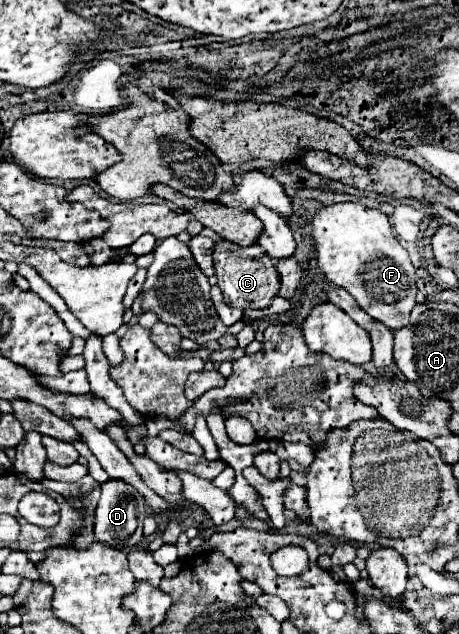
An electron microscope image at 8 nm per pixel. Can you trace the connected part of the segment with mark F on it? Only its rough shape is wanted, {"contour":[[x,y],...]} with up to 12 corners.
{"contour":[[358,200],[312,216],[318,268],[398,330],[414,266],[388,216]]}

